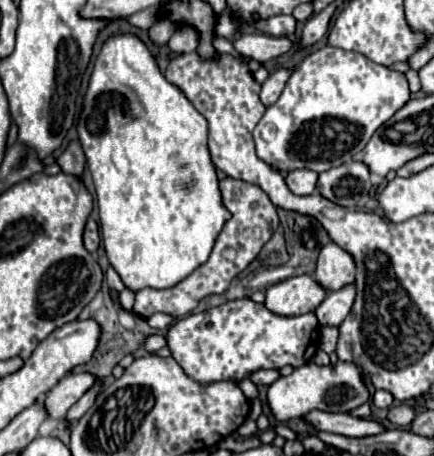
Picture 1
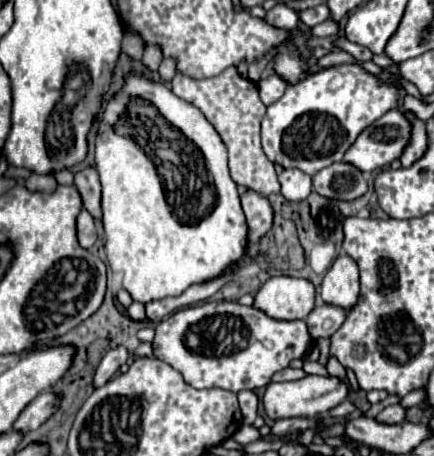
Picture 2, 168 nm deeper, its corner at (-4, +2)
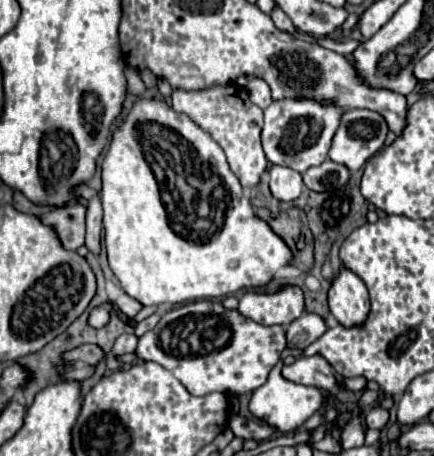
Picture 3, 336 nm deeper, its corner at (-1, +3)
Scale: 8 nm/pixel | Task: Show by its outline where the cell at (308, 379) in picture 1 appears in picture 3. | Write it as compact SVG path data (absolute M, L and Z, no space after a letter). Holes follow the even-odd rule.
M286 348L280 357L279 362L270 376L268 376L268 382L262 384L260 388L256 388L252 392L252 398L250 398L250 404L248 404L248 410L252 412L254 418L262 420L266 426L274 428L276 432L280 434L290 434L294 432L298 426L302 426L322 404L322 392L318 388L312 388L312 386L302 386L302 384L296 384L296 382L290 382L286 380L281 374L282 362L286 356L294 356L300 358L302 356L302 350L296 348Z

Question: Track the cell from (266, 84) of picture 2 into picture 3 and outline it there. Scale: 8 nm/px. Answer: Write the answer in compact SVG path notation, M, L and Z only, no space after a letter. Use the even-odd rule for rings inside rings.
M250 78L246 84L246 90L250 94L250 100L260 106L260 108L268 108L268 104L272 104L272 96L270 96L270 88L264 80L260 78Z

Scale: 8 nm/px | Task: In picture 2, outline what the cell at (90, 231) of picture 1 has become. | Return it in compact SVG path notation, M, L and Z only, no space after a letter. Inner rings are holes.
M83 209L77 217L77 239L85 249L93 247L97 241L97 227L91 213L87 213L87 209Z

